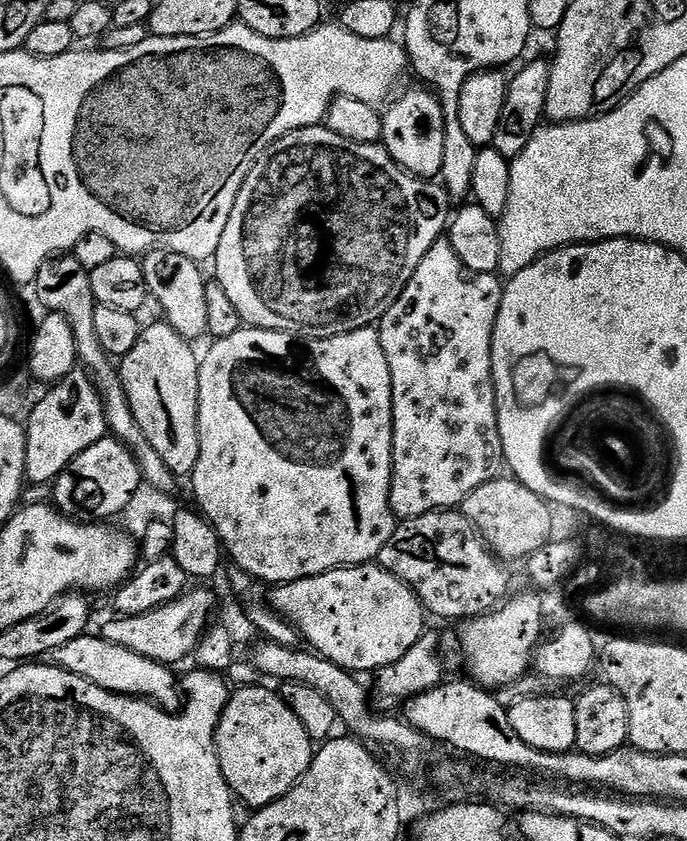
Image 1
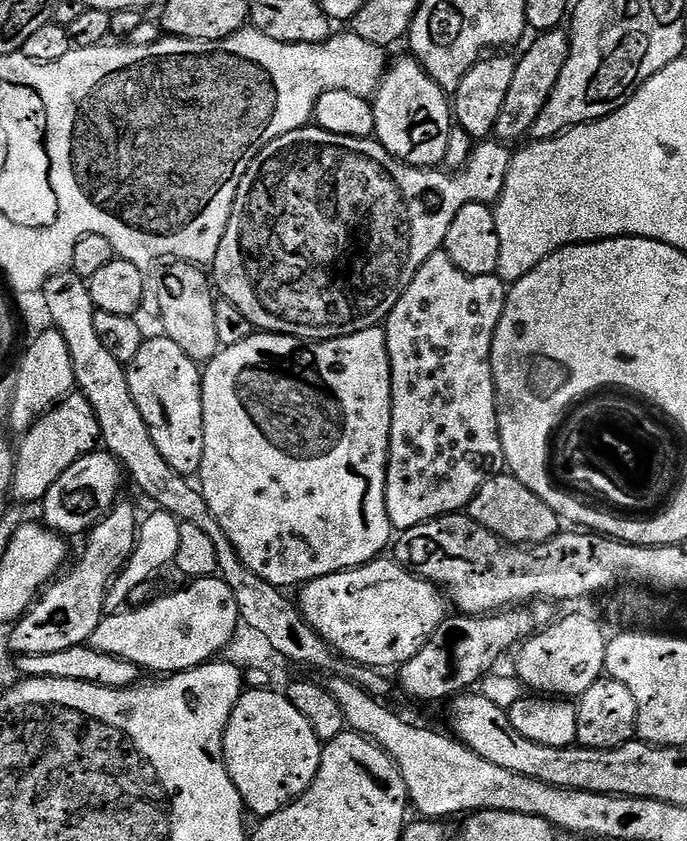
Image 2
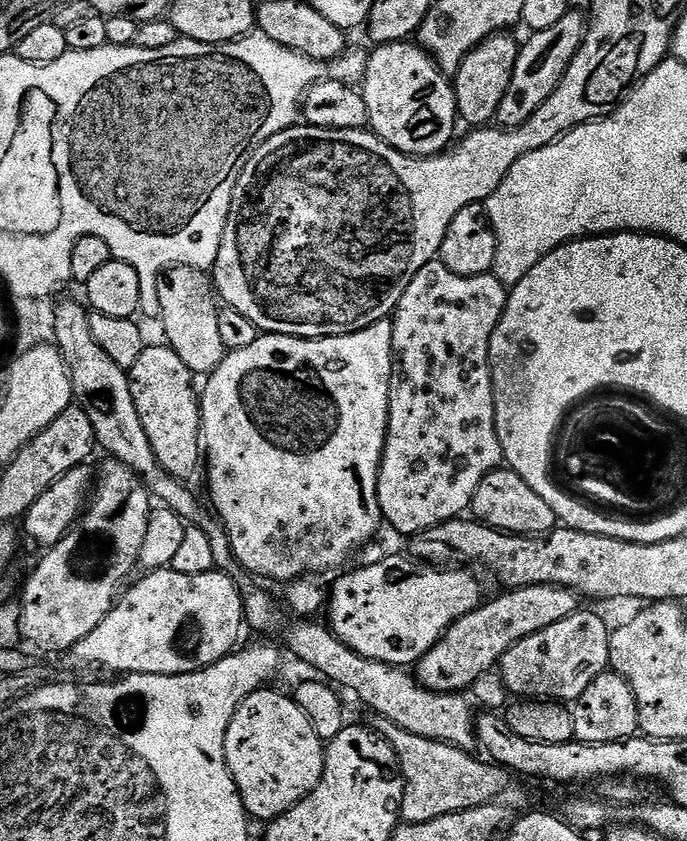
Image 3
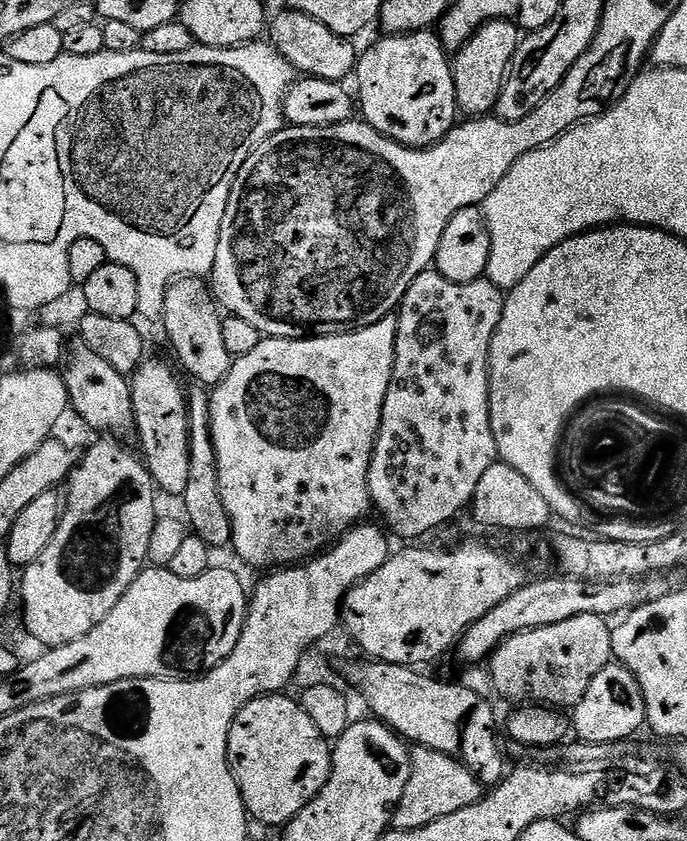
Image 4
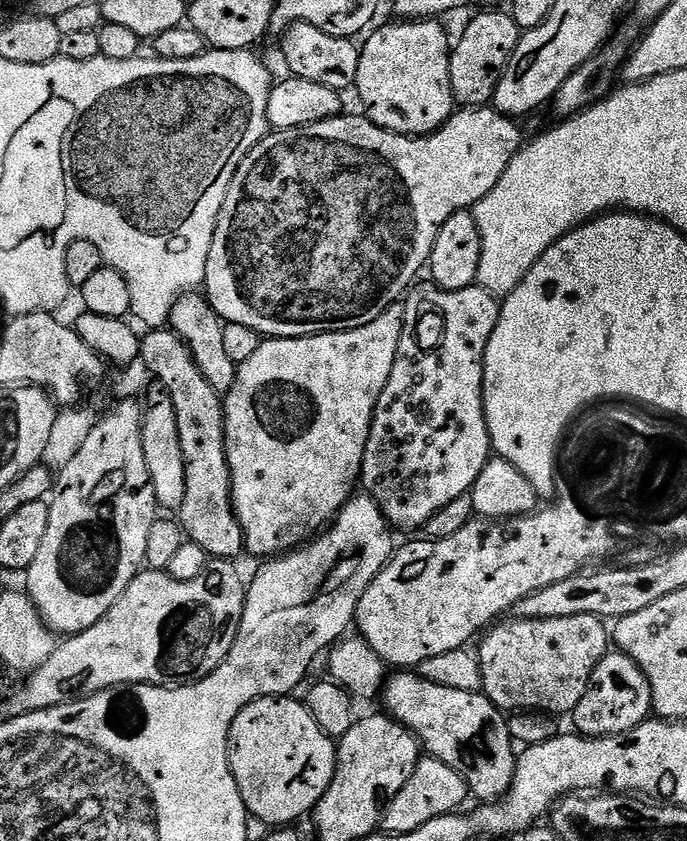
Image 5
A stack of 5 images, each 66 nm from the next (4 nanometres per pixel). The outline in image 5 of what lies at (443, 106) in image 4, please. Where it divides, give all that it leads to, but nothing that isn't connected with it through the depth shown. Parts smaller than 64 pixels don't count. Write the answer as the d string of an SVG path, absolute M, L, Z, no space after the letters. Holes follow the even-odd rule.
M439 19L395 23L367 33L368 41L360 48L354 88L360 91L368 119L378 126L403 136L429 136L454 111L450 82L453 45L450 40L448 44L448 32Z

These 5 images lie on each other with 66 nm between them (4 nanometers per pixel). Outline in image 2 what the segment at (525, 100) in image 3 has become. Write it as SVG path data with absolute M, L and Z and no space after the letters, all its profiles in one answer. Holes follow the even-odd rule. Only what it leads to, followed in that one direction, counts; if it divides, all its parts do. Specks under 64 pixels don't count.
M567 31L542 32L535 39L536 41L525 50L524 57L521 55L517 59L514 82L510 82L506 103L502 105L502 111L498 113L494 136L505 146L512 146L515 140L520 140L523 136L527 137L531 133L538 114L542 114L542 106L546 106L558 82L558 74L562 74L562 66L566 66L570 39Z

